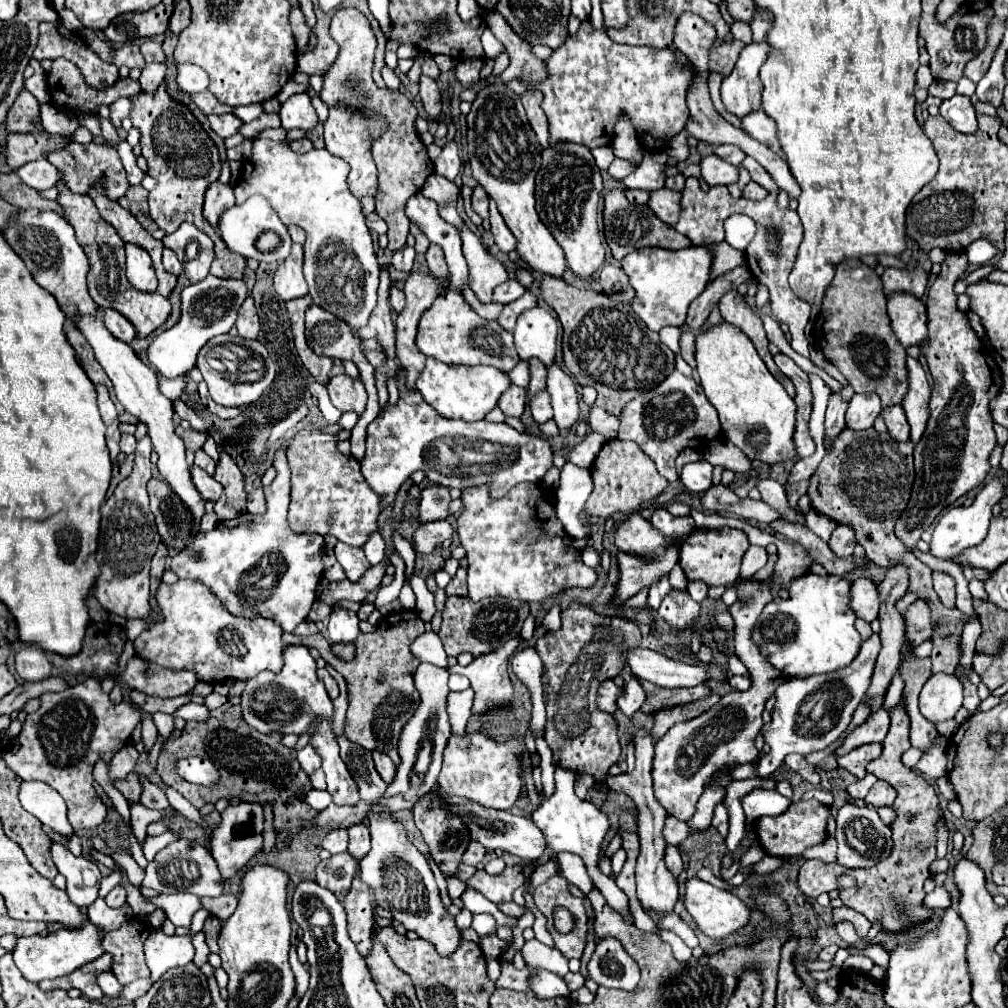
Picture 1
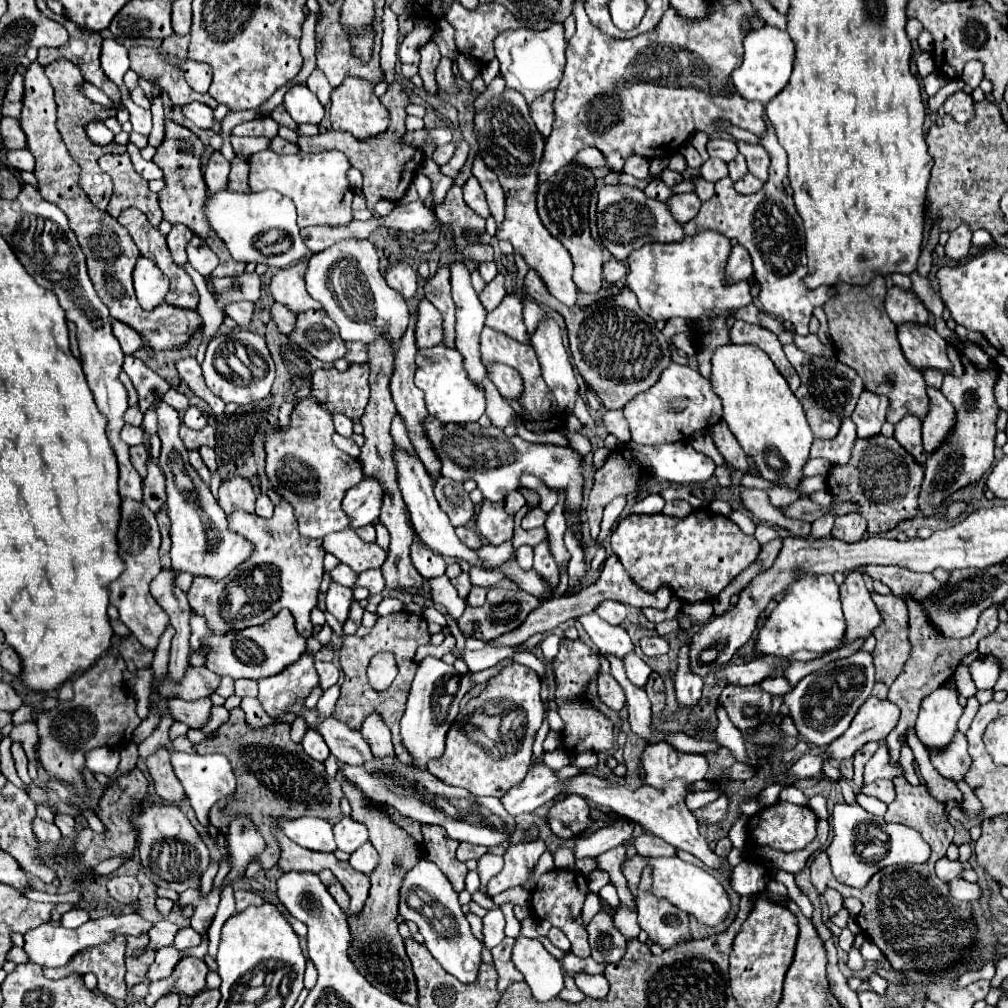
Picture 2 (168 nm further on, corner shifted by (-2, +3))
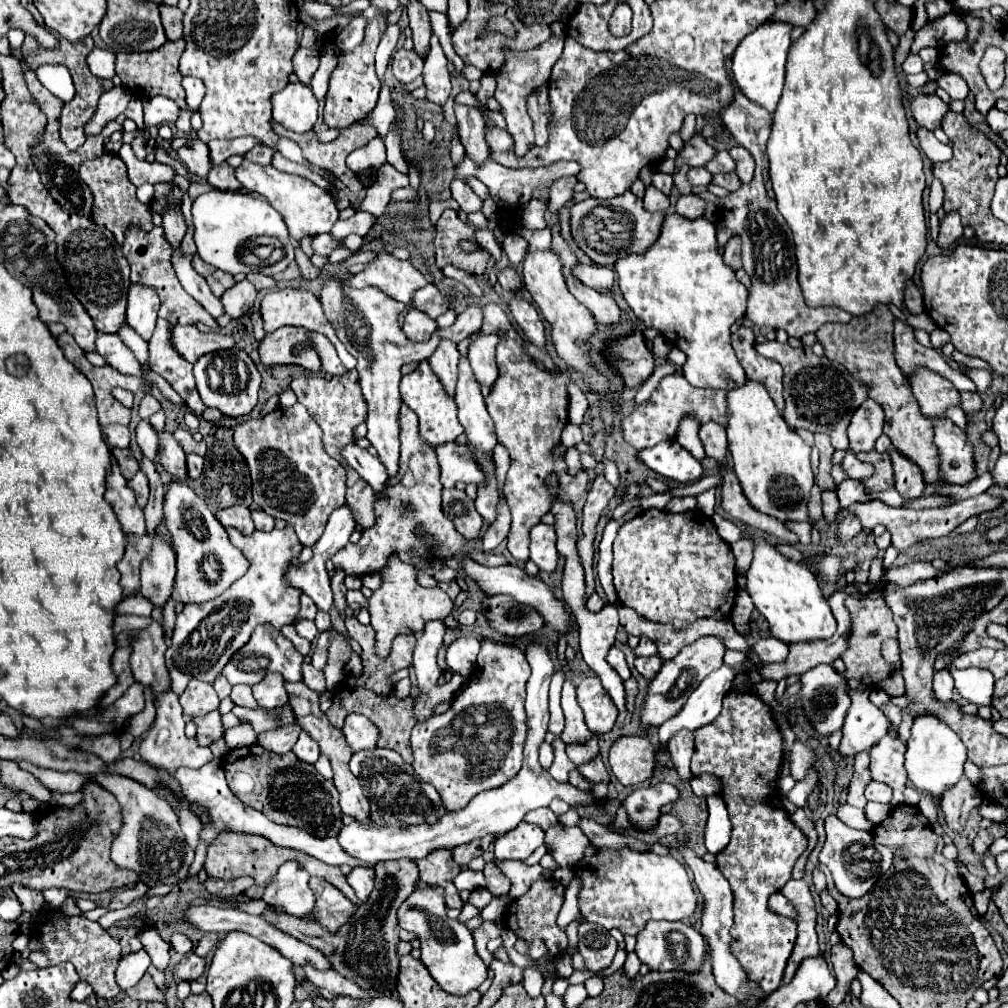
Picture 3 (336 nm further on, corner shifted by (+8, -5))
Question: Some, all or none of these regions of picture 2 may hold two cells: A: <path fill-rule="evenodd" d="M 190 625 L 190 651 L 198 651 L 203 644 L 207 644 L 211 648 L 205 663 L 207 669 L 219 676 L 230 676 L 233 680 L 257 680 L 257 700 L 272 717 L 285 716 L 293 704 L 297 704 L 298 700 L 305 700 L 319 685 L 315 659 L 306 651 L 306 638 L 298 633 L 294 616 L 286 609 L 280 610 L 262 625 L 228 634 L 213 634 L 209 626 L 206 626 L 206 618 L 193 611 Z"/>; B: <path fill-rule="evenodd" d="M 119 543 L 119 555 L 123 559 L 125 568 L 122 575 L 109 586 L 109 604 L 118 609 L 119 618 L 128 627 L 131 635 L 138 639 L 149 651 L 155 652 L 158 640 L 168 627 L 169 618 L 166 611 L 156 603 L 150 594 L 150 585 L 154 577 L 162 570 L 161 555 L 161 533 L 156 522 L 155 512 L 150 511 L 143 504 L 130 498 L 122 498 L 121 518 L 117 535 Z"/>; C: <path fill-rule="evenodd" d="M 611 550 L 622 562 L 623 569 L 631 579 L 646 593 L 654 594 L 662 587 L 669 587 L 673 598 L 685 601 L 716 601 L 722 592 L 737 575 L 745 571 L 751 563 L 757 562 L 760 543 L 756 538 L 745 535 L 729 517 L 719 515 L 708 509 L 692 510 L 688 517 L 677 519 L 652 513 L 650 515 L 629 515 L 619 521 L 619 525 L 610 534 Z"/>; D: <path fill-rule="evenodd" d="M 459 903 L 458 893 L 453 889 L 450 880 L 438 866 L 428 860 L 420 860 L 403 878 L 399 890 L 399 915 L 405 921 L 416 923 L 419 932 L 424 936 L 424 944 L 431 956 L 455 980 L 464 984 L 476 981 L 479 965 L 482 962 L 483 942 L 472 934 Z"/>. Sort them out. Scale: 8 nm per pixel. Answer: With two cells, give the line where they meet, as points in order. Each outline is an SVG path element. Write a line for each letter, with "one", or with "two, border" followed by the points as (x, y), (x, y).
A: two, border (306, 652), (279, 672), (257, 680)
B: one
C: one
D: one

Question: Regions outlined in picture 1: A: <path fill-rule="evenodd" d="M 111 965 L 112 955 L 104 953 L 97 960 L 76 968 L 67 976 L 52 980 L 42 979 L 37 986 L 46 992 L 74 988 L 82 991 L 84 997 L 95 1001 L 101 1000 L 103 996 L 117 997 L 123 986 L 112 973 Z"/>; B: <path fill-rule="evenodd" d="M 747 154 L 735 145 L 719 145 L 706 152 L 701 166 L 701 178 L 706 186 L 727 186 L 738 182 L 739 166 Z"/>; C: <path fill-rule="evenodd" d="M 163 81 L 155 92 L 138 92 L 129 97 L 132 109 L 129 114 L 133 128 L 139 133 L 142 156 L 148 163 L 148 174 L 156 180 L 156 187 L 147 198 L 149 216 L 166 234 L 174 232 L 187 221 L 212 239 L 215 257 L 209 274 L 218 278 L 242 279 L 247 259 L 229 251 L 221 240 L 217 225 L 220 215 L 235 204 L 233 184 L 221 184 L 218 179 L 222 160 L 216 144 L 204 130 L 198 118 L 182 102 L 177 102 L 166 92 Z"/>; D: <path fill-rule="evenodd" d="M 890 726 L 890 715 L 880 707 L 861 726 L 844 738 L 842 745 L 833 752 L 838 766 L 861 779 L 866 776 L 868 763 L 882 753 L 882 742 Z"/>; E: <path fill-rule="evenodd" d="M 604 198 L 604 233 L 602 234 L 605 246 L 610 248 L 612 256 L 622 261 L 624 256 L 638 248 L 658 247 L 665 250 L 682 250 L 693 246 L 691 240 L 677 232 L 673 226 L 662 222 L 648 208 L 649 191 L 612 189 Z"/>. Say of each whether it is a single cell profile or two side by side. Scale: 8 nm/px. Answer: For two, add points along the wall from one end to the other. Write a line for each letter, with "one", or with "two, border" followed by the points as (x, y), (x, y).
A: two, border (110, 971), (102, 970), (96, 976), (96, 983), (105, 995)
B: two, border (711, 151), (725, 160), (738, 167)
C: two, border (217, 181), (215, 180), (205, 190), (202, 203), (203, 217), (216, 229)
D: two, border (881, 743), (863, 743), (837, 757)
E: two, border (625, 191), (625, 197), (631, 203), (646, 205)

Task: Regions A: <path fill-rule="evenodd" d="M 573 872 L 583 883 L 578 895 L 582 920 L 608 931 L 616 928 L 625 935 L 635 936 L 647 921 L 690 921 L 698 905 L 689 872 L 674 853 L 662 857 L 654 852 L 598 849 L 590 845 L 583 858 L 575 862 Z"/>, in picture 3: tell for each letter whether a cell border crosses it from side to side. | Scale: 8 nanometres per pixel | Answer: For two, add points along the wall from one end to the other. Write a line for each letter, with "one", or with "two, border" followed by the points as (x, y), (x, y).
A: one

